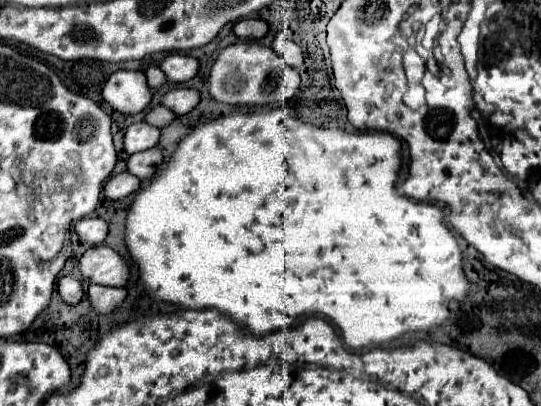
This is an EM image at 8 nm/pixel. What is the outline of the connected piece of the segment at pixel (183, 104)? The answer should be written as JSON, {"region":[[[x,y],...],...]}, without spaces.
{"region":[[[174,88],[164,94],[162,104],[170,108],[174,114],[188,114],[200,102],[200,92],[194,88]]]}

